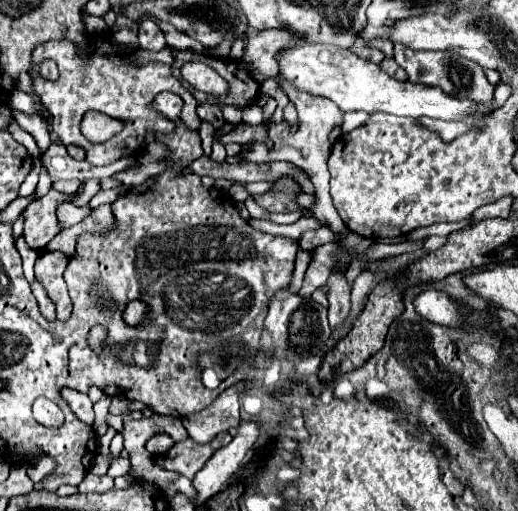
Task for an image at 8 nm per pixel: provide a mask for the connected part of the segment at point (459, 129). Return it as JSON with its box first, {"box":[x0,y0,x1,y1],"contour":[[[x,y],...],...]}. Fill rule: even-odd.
{"box":[418,117,474,143],"contour":[[[420,117],[418,123],[434,133],[438,133],[446,143],[456,139],[458,135],[464,135],[468,131],[474,131],[472,127],[472,119],[468,121],[428,121],[428,117]]]}

